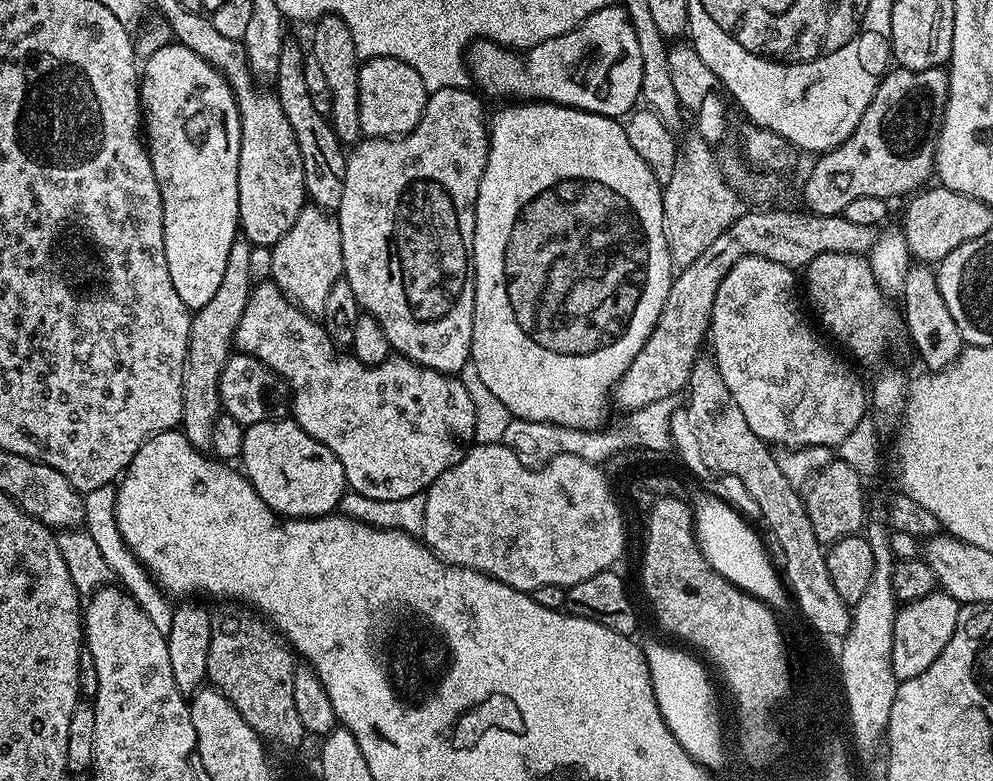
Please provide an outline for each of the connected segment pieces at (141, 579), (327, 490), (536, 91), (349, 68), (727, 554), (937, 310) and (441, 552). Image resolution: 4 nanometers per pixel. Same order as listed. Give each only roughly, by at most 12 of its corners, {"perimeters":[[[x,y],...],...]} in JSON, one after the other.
{"perimeters":[[[116,488],[85,493],[84,523],[117,581],[164,636],[173,603],[125,544]],[[291,418],[247,425],[239,463],[281,518],[335,513],[348,479]],[[623,7],[525,52],[474,40],[485,97],[624,118],[642,82]],[[323,16],[310,56],[330,85],[332,129],[341,144],[362,136],[350,26]],[[700,495],[696,540],[711,568],[779,615],[795,601],[759,534]],[[909,267],[902,299],[928,372],[960,356],[965,342],[942,302],[935,271]],[[473,443],[423,497],[439,560],[531,594],[609,571],[597,465]]]}

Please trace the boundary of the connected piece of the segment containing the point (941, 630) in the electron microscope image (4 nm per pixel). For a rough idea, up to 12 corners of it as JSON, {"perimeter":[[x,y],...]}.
{"perimeter":[[937,590],[897,611],[892,669],[922,674],[954,638],[961,607]]}

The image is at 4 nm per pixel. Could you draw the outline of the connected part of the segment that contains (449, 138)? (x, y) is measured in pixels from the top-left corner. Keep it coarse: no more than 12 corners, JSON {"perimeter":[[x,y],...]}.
{"perimeter":[[468,88],[347,153],[343,277],[393,353],[472,354],[490,120]]}

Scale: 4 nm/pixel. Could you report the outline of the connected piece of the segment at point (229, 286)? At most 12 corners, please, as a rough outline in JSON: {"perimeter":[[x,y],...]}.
{"perimeter":[[237,238],[222,282],[192,312],[182,374],[184,437],[211,449],[218,382],[254,287]]}

